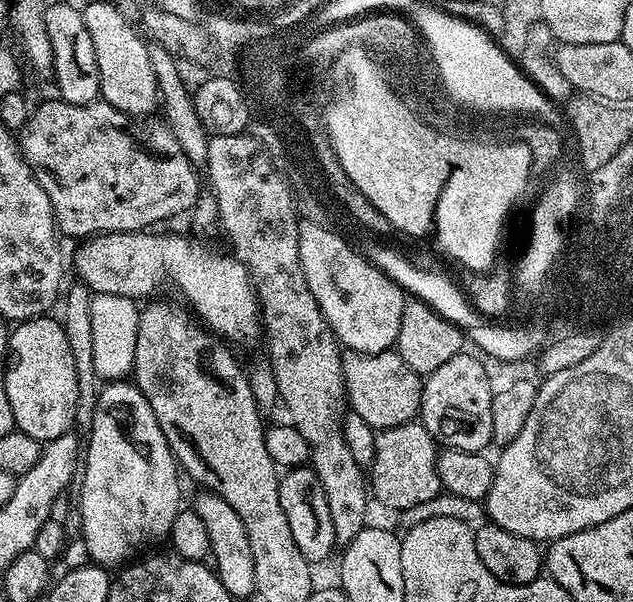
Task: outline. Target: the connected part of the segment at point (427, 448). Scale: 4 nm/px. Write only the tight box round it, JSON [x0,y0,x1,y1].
[368,421,442,513]

